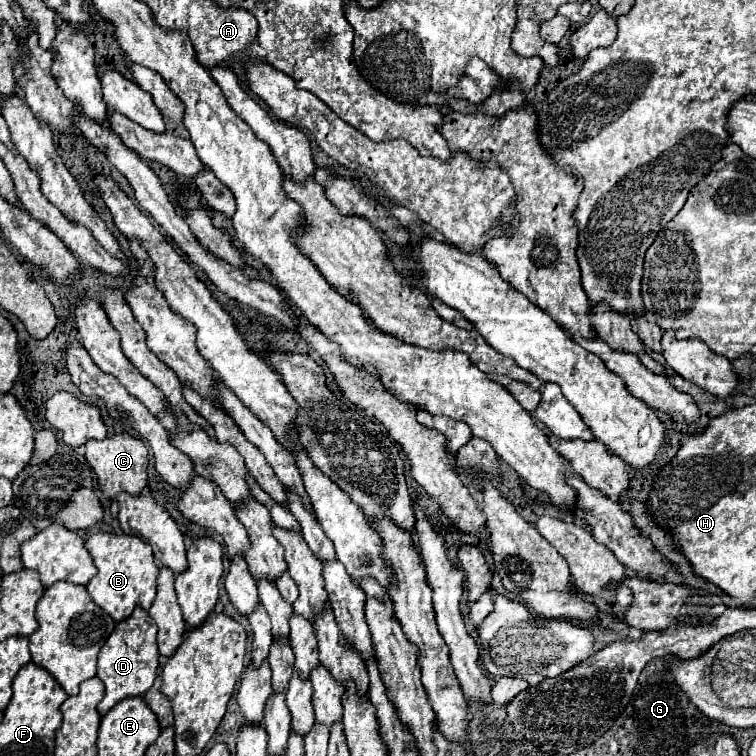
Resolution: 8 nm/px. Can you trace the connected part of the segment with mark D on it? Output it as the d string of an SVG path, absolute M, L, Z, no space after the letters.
M136 608L132 616L118 622L114 632L108 636L106 644L98 654L98 678L106 686L106 694L98 704L98 712L104 716L118 700L130 696L142 696L152 688L158 674L158 646L156 646L156 624L150 620L148 612Z

